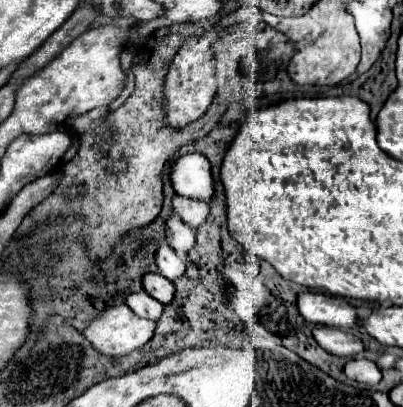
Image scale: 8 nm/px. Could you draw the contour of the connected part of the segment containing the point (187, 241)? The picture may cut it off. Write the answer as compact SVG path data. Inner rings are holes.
M172 214L166 220L166 242L180 256L186 256L188 254L188 250L194 246L194 240L196 240L196 232L186 222L182 222L176 214Z

